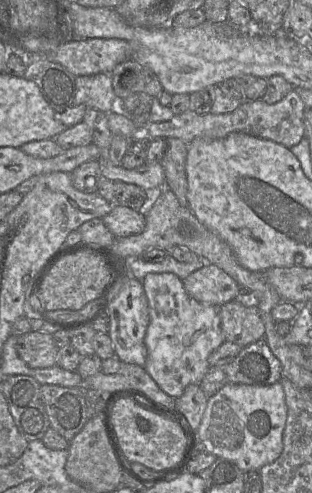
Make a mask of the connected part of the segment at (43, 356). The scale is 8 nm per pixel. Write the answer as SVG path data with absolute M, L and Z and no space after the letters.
M30 331L18 337L16 350L30 368L36 369L56 365L59 348L54 342L53 334Z

